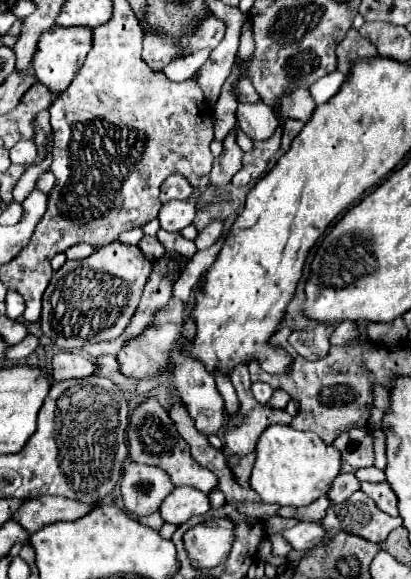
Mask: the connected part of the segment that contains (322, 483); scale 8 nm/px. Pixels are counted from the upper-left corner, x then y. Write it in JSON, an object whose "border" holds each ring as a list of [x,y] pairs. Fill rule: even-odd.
{"border":[[[271,425],[271,427],[267,427],[263,431],[259,443],[257,443],[255,453],[257,453],[257,459],[255,459],[255,467],[253,467],[253,473],[251,473],[251,489],[255,489],[265,503],[293,505],[293,507],[309,505],[315,499],[329,493],[333,479],[341,471],[341,455],[333,445],[325,445],[315,433],[295,431],[291,425]]]}

